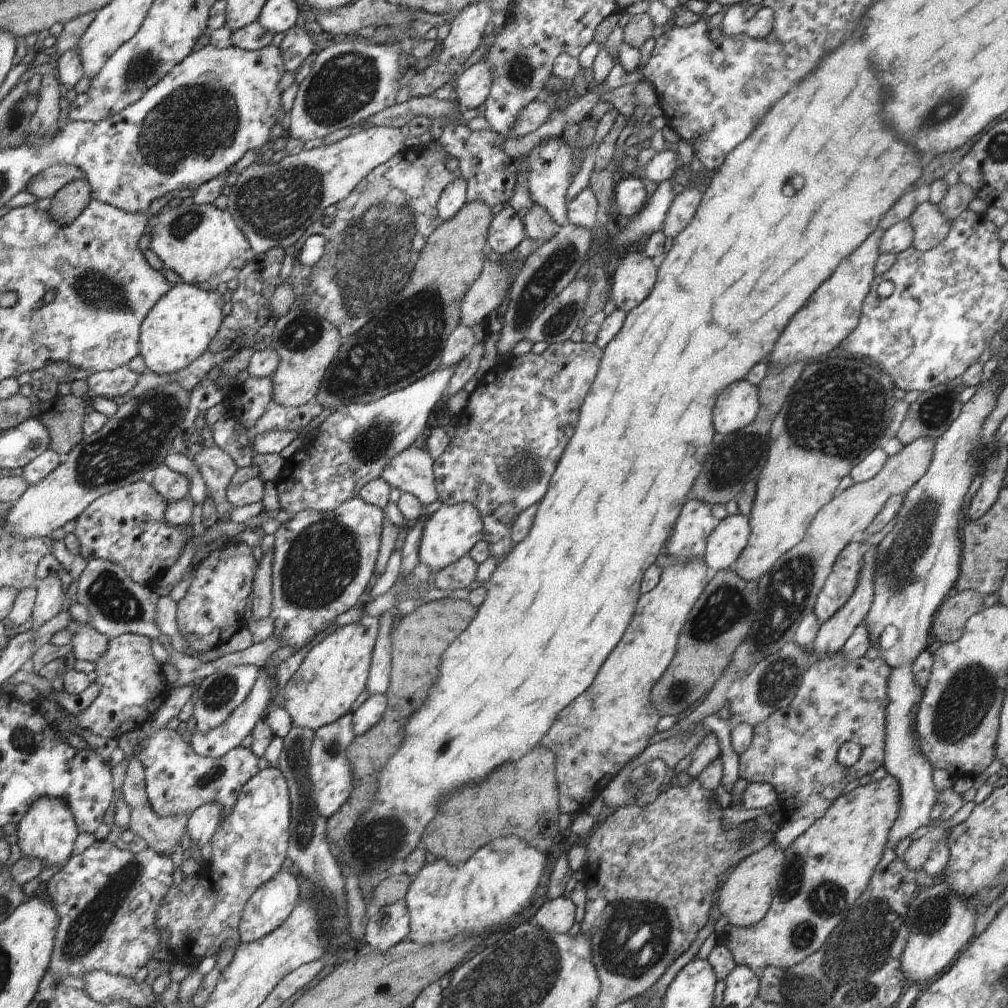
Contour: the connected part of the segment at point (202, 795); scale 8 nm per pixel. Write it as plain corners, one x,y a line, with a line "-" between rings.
152,718
146,720
140,728
148,734
146,740
140,744
142,750
136,756
143,764
144,788
152,810
160,818
178,816
178,814
191,815
200,806
214,802
220,806
220,820
228,818
234,810
242,786
259,771
258,758
250,747
238,746
218,758
198,756
192,750
192,746
175,730
162,728
150,732
150,728
152,728

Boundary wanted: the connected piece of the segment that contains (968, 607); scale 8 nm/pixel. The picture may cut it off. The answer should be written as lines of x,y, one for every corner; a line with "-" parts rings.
964,590
944,599
932,621
932,639
952,643
962,636
966,621
984,608
983,595
975,590

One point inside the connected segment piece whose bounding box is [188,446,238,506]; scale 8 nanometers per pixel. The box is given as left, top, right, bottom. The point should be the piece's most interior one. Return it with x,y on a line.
216,467

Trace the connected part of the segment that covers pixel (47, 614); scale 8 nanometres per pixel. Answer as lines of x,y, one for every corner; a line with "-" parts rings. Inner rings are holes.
48,574
46,578
37,579
34,586
37,595
31,619
34,627
41,627
61,611
66,598
65,590
58,574

